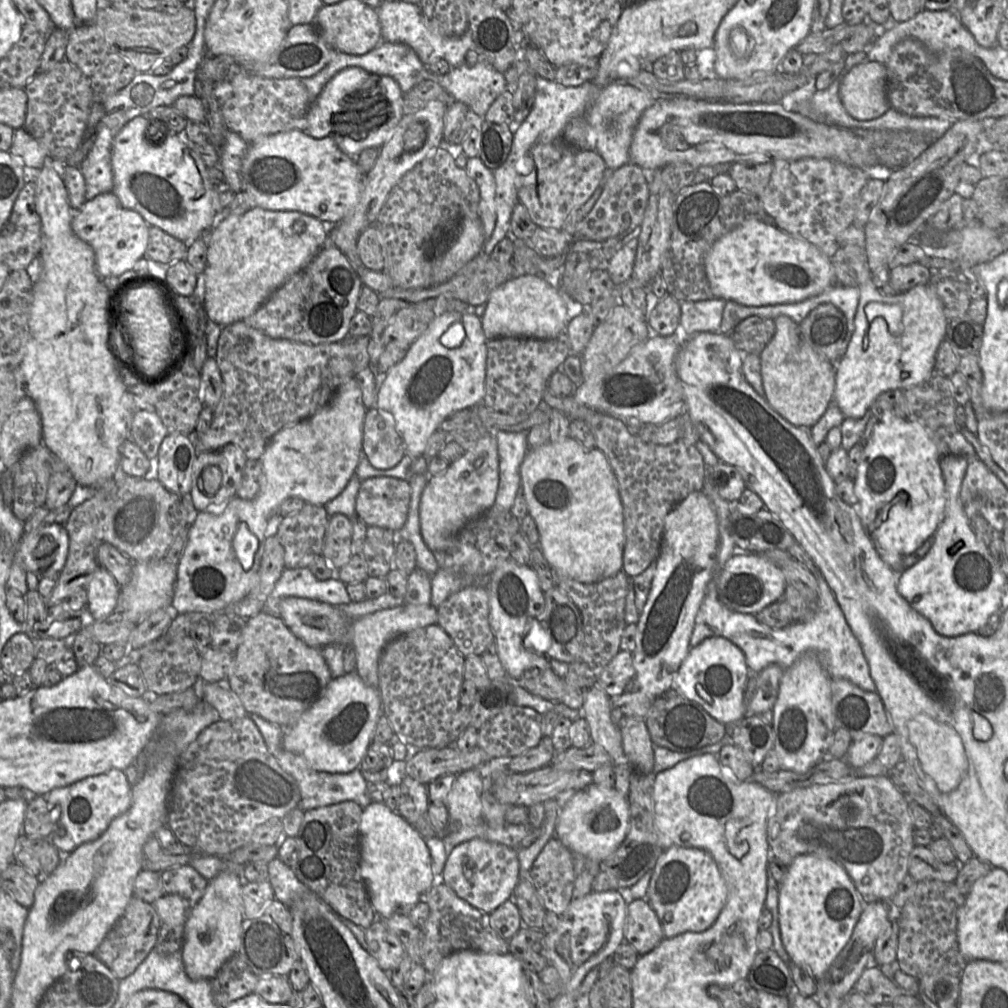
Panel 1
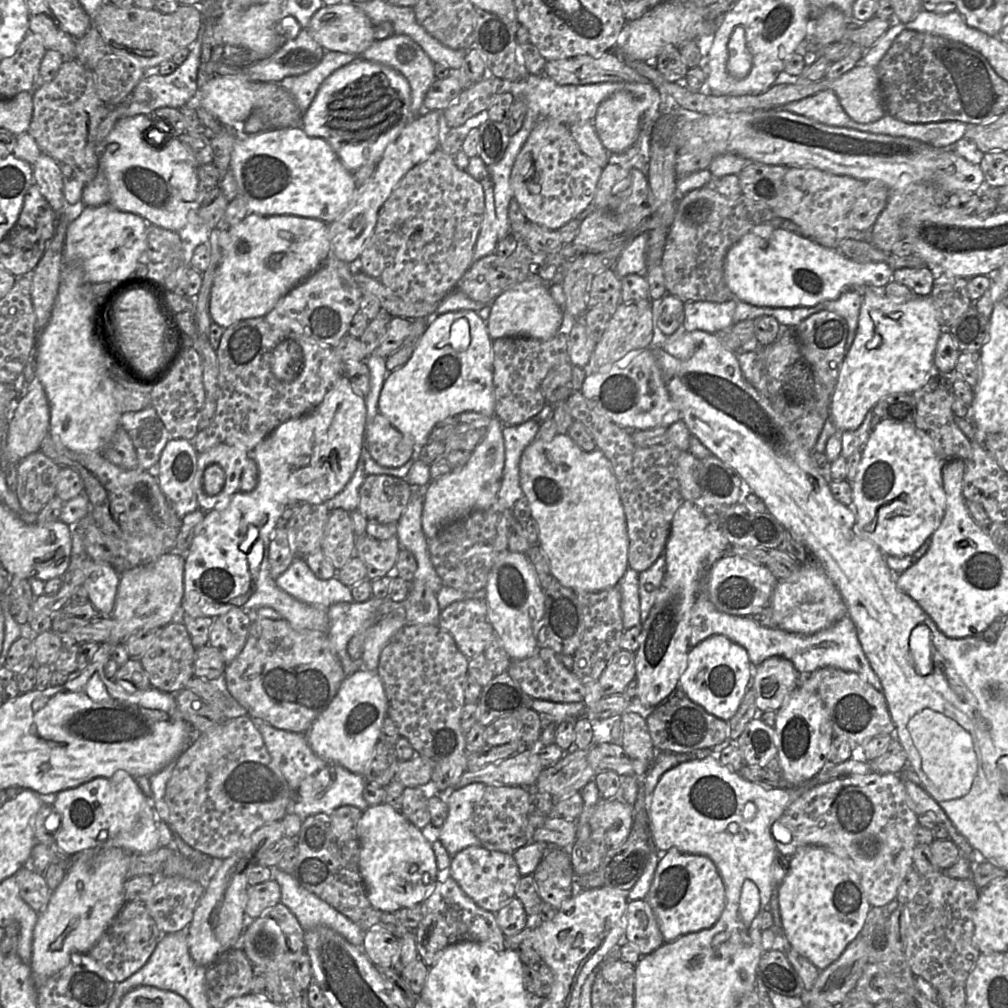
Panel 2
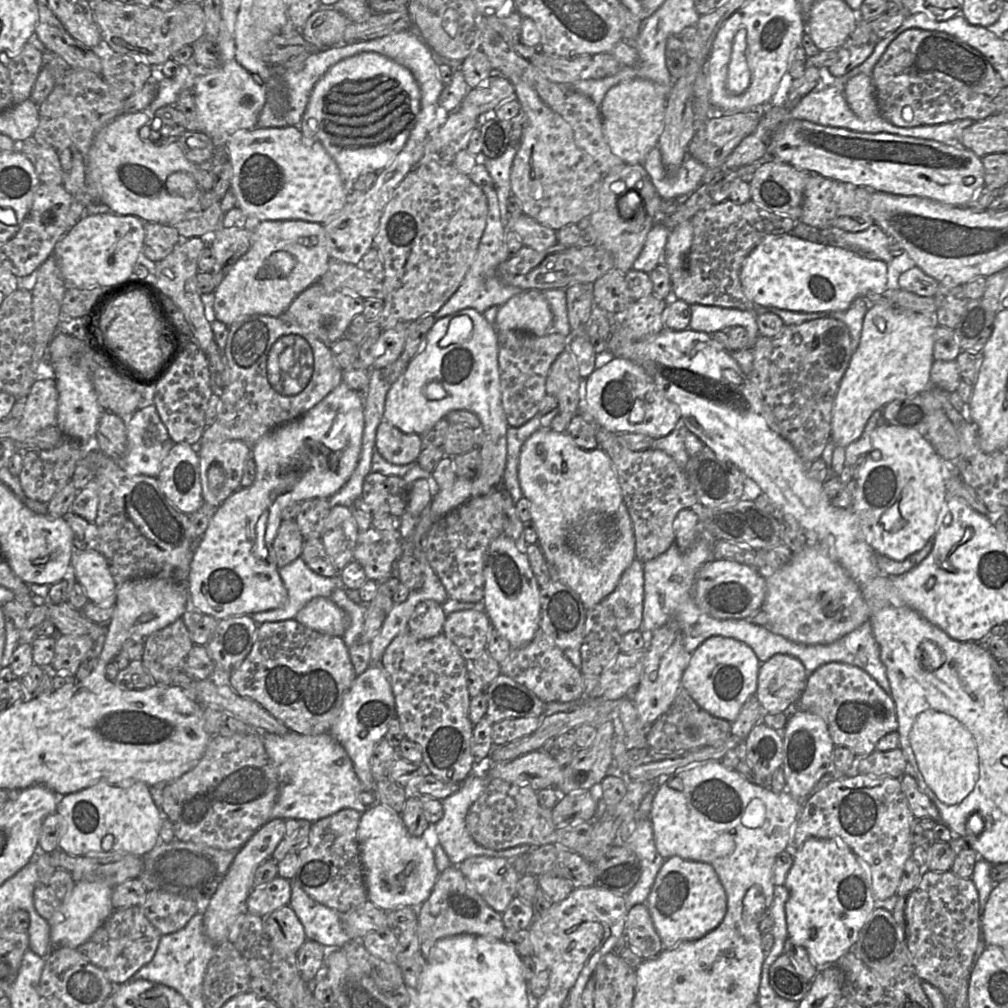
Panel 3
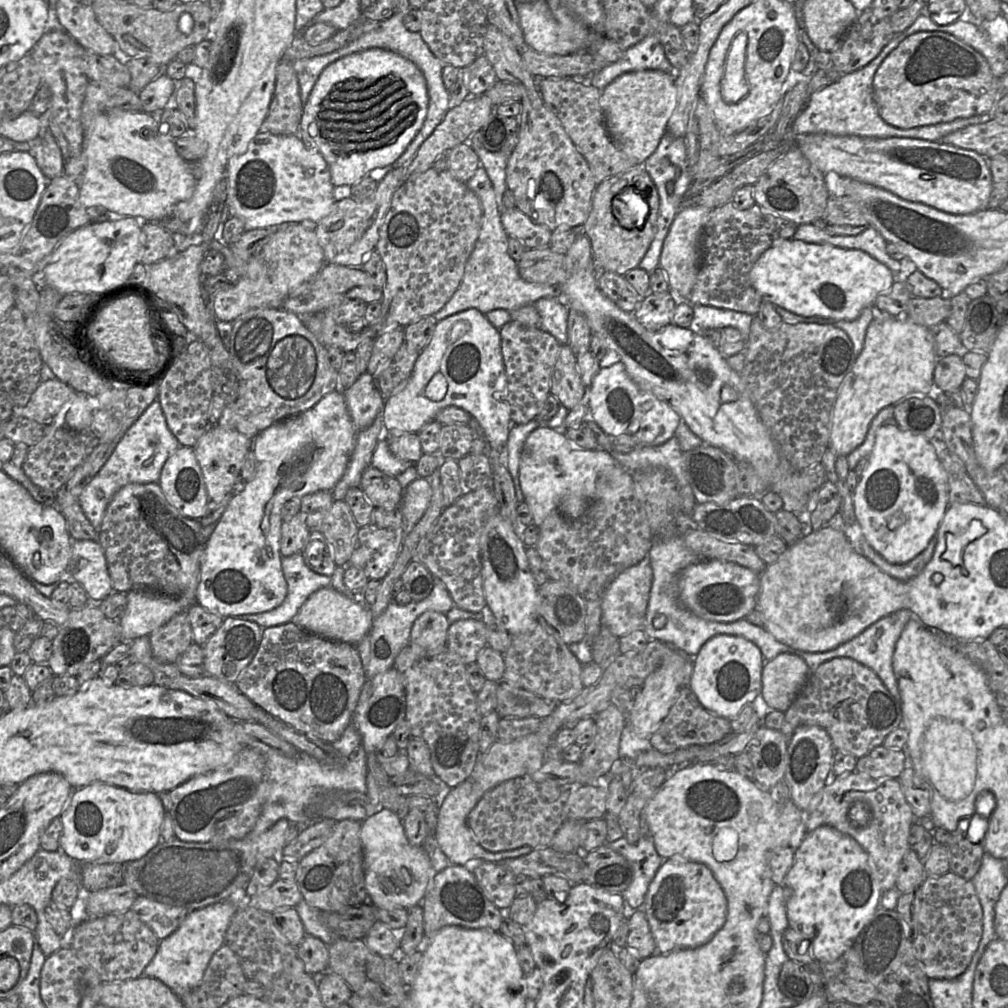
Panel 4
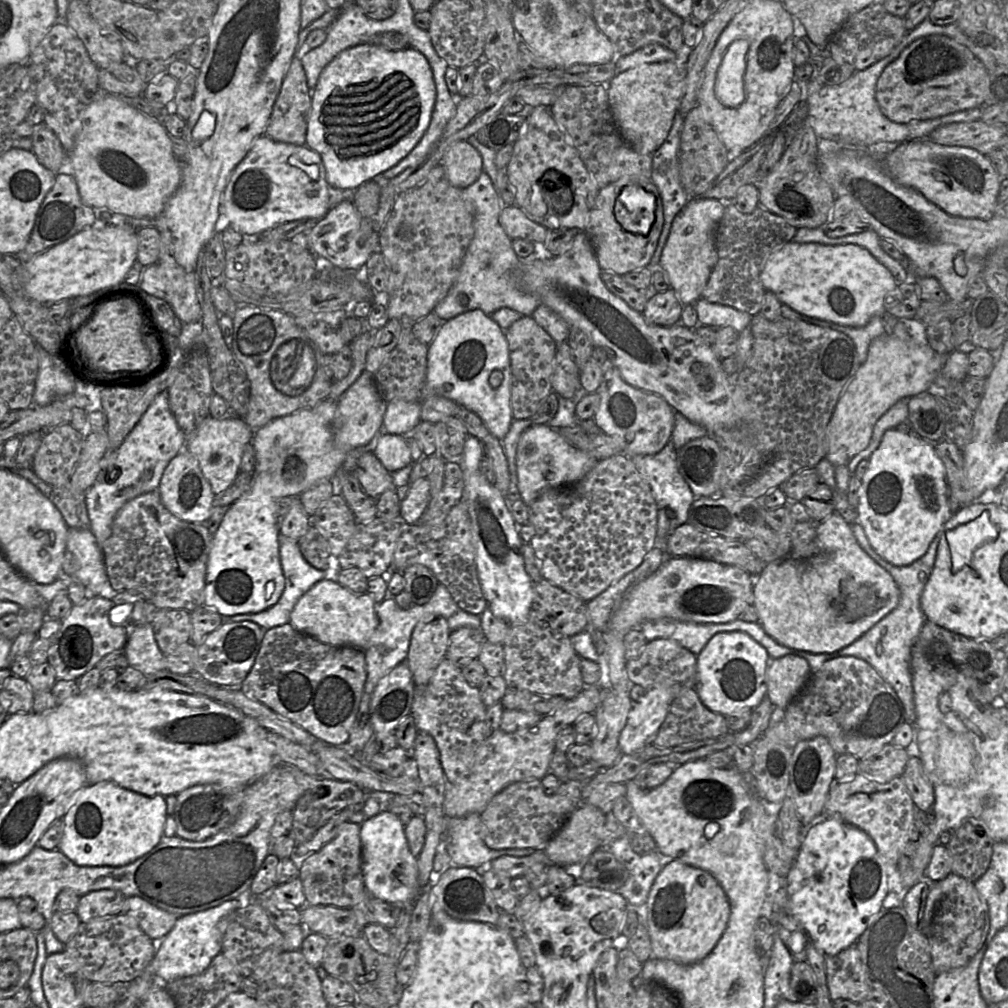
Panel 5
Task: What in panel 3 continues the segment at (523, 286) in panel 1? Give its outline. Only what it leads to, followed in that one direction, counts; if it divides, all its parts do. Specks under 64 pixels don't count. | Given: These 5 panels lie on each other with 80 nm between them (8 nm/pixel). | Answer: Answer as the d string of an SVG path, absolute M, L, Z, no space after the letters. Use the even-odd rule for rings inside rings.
M523 290L499 307L497 332L518 330L544 336L553 330L553 313L543 291Z

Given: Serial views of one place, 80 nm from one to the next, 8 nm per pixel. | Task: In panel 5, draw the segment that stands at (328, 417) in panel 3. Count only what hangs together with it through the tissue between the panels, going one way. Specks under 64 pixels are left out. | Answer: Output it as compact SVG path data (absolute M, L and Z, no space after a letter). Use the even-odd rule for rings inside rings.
M329 397L310 409L276 418L255 430L252 444L256 452L254 480L250 489L229 506L217 531L212 535L206 566L204 606L222 617L253 614L270 608L280 599L285 588L279 554L279 530L276 502L281 497L299 497L321 480L332 479L342 468L346 453L334 446L334 431L338 423L338 401Z

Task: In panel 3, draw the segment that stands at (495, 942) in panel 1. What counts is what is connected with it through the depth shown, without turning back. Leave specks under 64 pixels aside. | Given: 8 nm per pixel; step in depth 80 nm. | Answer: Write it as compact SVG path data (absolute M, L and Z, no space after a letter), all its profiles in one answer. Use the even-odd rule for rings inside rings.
M454 865L439 874L430 896L419 907L418 928L419 950L425 959L439 939L472 934L501 940L505 932L502 913L492 909Z

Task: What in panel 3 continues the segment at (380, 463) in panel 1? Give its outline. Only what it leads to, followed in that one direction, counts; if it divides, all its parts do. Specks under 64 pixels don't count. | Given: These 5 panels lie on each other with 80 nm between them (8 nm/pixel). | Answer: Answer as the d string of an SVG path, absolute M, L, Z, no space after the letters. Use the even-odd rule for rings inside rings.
M383 420L376 432L375 448L389 463L405 465L417 461L422 449L422 438L408 434Z

